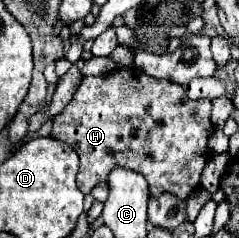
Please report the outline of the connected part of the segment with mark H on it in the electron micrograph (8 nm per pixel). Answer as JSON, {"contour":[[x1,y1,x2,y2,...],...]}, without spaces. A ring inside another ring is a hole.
{"contour":[[117,69,105,77,83,77,69,105,53,117,51,137,65,141,77,151,81,159,77,185,83,193,89,193,97,183,107,183,111,169,123,167,141,173,147,179,151,197,173,193,179,199,187,199,189,193,199,189,201,171,209,159,207,141,211,133,211,99,191,101,177,83,167,79,153,79,143,71]]}

